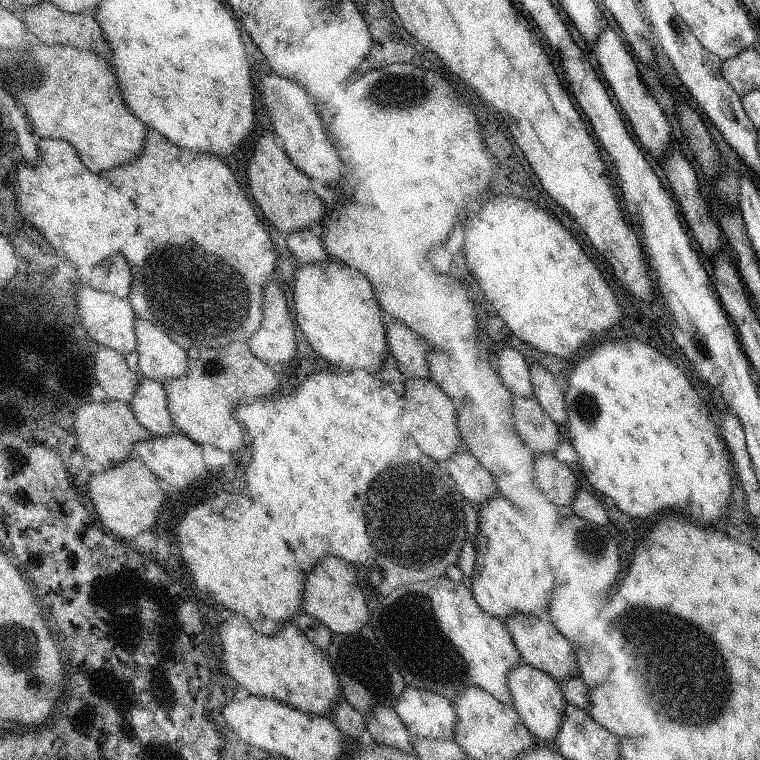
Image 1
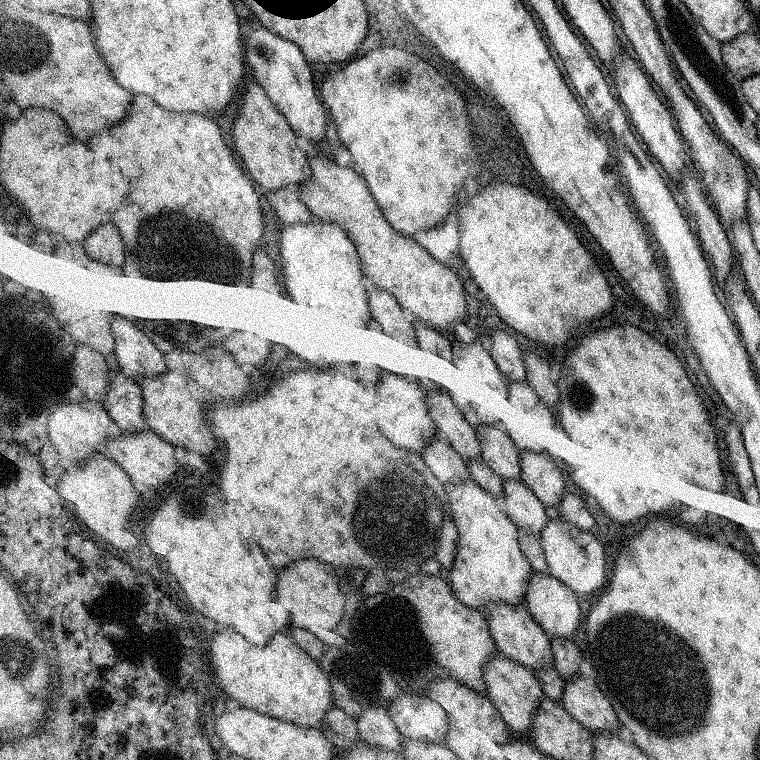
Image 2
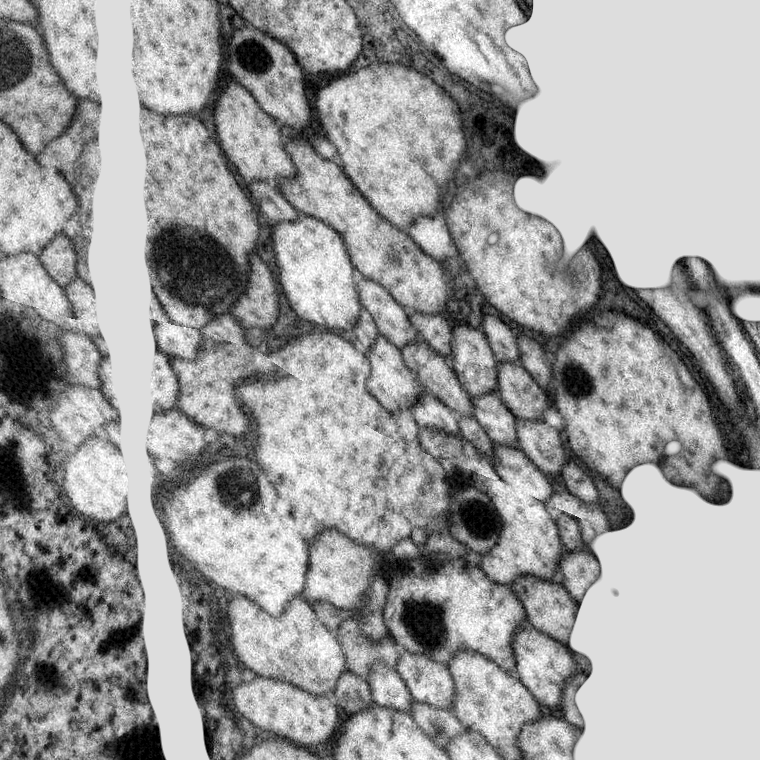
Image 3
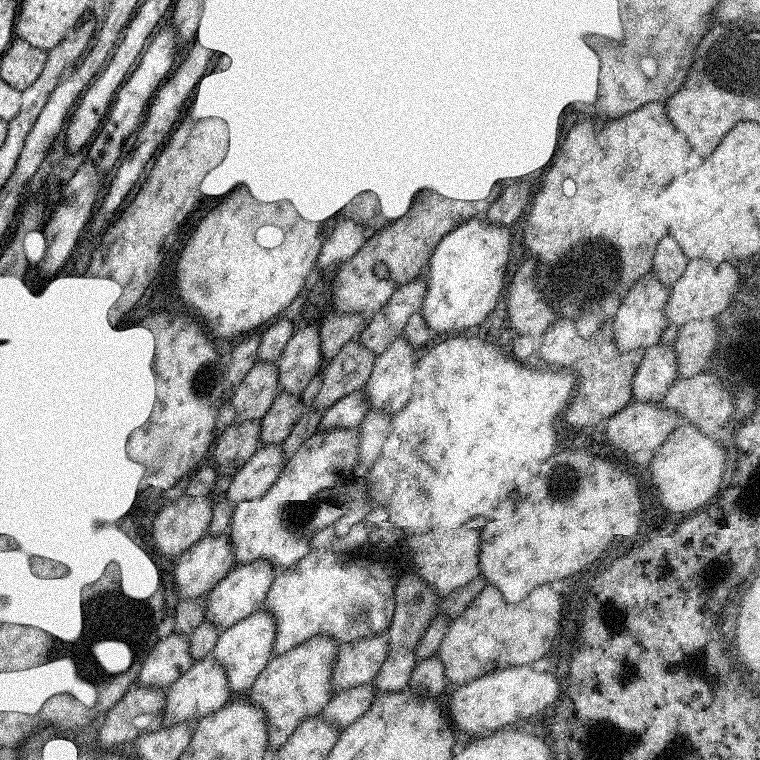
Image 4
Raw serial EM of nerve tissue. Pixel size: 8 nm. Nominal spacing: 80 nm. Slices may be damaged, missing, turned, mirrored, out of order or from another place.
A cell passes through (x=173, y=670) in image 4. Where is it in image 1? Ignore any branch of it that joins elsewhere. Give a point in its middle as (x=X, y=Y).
(x=611, y=706)

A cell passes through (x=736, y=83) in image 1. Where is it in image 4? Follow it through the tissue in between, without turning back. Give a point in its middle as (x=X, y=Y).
(x=24, y=63)

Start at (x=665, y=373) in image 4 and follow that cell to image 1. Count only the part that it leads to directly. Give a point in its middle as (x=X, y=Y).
(x=151, y=403)

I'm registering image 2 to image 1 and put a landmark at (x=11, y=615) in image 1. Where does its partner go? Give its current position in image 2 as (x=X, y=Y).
(x=12, y=629)

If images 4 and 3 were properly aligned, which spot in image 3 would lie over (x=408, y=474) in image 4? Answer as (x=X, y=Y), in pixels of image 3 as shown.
(x=392, y=478)

